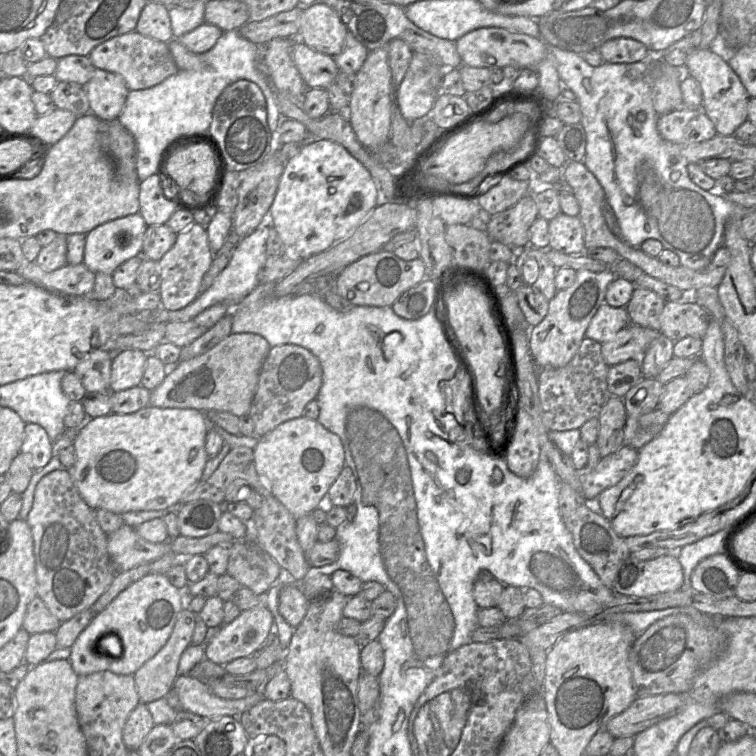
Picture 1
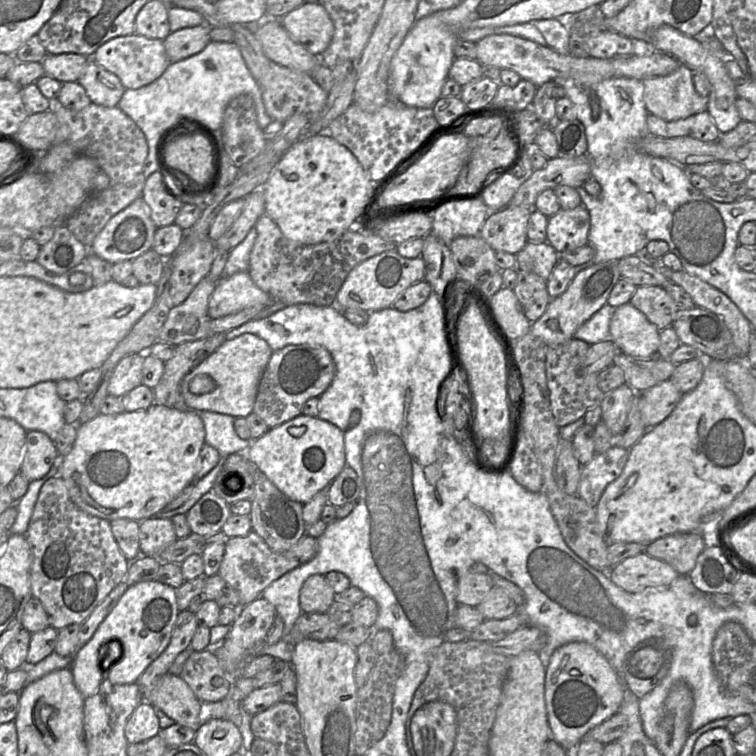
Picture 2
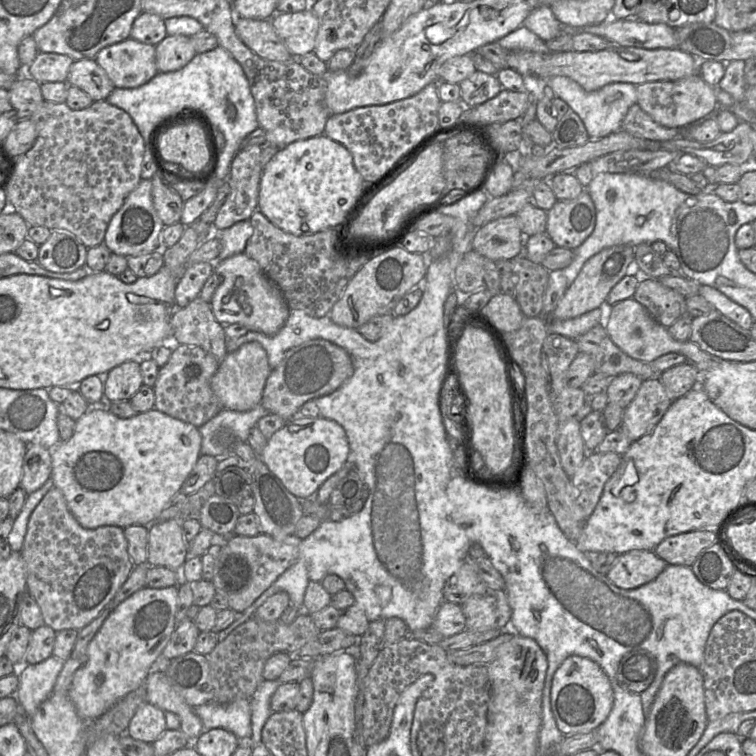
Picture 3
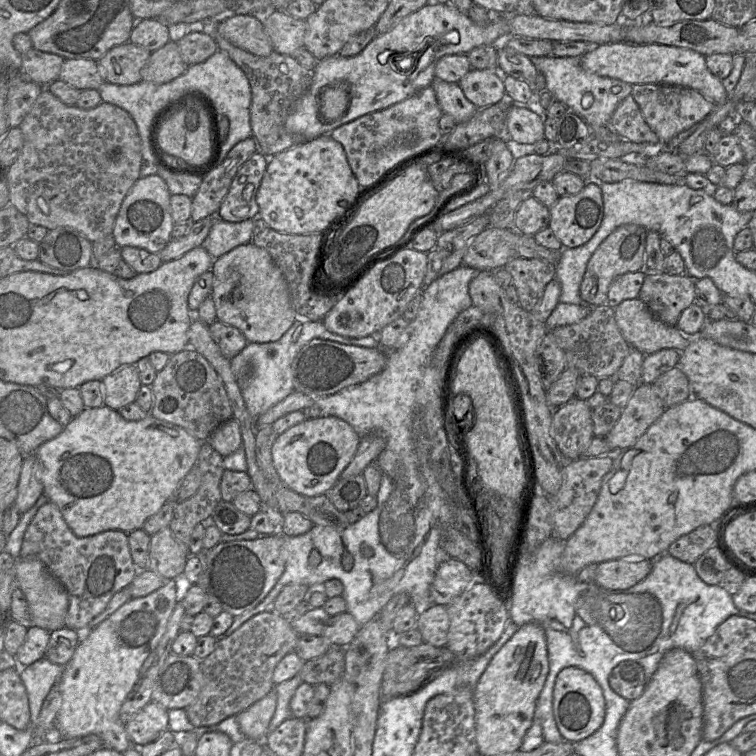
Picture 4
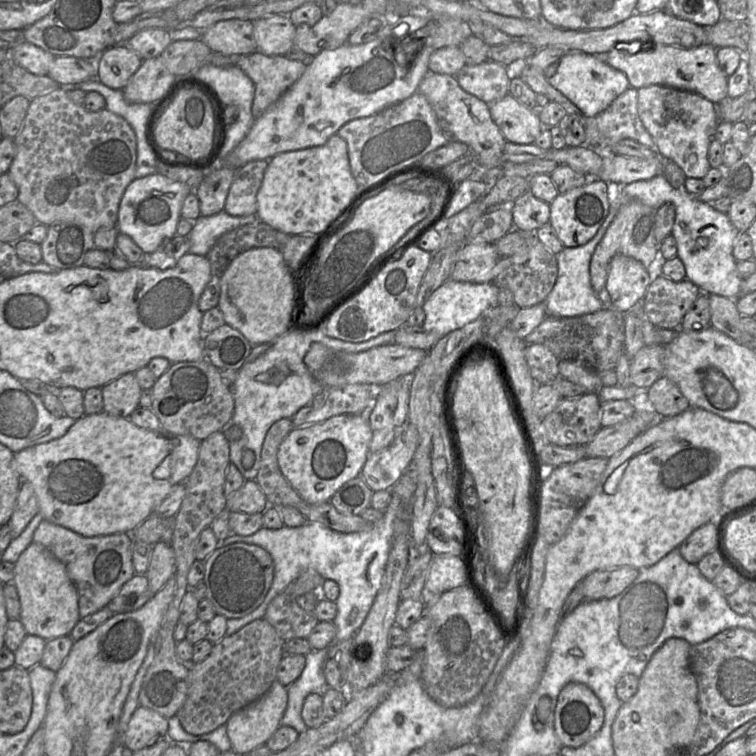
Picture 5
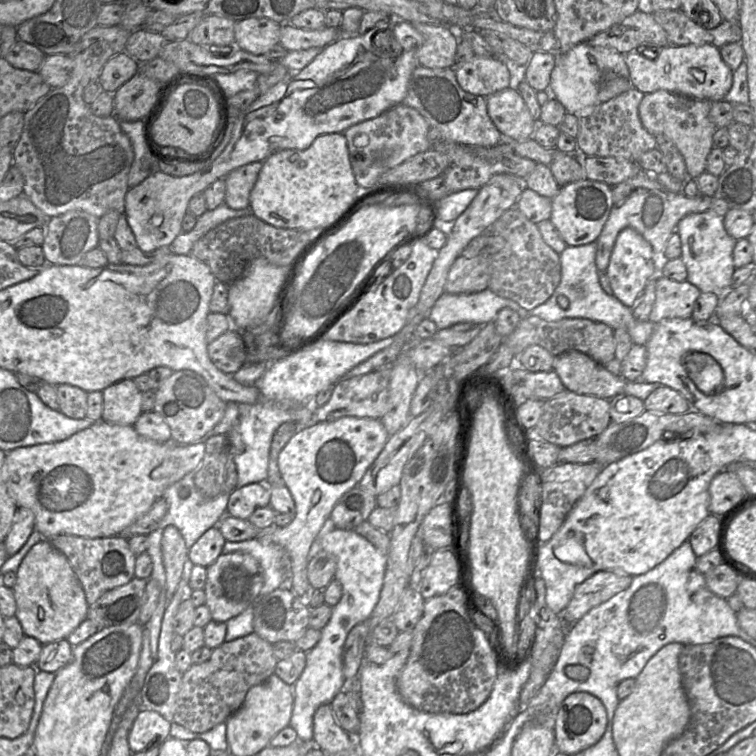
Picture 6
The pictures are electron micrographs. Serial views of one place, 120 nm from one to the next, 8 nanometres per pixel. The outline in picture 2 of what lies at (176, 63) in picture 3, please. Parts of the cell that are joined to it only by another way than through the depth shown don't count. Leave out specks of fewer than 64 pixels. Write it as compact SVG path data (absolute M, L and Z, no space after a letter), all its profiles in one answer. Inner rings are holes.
M206 24L171 32L163 44L170 60L176 63L201 52L210 42L210 29Z

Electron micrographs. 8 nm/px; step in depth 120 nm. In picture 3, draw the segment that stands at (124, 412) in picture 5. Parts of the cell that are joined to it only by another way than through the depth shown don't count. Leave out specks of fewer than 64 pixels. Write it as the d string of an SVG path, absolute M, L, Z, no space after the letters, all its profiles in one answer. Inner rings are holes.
M129 360L112 368L105 377L104 401L130 400L143 385L140 360Z

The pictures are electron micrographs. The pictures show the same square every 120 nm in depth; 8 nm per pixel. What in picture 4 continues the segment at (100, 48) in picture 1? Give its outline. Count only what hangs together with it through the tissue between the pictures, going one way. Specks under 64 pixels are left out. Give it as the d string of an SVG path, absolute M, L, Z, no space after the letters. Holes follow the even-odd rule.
M129 41L112 47L97 62L105 82L132 85L142 80L141 70L151 52Z

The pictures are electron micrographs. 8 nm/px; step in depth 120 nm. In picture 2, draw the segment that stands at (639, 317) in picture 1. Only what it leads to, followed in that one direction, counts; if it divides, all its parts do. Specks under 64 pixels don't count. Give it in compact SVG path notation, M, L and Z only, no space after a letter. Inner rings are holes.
M638 286L630 303L659 331L672 325L679 310L673 298L661 286Z

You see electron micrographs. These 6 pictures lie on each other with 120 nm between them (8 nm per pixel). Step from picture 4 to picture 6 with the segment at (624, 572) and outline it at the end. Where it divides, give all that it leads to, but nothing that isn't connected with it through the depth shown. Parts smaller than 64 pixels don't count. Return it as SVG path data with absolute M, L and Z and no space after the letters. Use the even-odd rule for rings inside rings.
M598 571L579 584L564 609L564 620L573 625L589 610L626 590L633 576L619 571Z

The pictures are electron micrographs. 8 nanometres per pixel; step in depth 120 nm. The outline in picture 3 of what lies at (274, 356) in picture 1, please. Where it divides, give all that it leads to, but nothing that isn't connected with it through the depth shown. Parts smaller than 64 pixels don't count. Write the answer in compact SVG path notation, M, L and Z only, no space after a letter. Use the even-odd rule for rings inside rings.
M324 339L307 341L287 351L279 365L271 370L260 405L269 414L278 415L285 420L292 419L304 403L332 393L352 374L352 360L345 349Z

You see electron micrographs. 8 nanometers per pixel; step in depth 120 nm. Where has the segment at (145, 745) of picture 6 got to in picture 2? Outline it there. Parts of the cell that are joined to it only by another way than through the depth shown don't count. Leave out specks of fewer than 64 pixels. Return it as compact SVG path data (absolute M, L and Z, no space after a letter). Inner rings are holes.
M142 701L126 723L125 737L129 744L136 744L151 739L159 734L160 730L154 706Z

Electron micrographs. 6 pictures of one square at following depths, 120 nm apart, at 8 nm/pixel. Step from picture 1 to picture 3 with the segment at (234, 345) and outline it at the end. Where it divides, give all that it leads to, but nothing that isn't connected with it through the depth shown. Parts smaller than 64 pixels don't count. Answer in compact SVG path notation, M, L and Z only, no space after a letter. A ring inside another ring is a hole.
M259 342L244 343L237 350L227 353L211 378L211 388L223 409L248 411L261 403L266 380L271 372L268 356Z

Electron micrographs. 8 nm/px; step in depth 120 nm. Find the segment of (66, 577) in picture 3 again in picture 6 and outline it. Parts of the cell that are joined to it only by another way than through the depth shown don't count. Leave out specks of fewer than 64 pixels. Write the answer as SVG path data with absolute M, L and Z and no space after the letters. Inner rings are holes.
M61 534L47 540L67 557L83 587L89 606L107 591L125 585L135 577L136 555L124 536L91 539Z

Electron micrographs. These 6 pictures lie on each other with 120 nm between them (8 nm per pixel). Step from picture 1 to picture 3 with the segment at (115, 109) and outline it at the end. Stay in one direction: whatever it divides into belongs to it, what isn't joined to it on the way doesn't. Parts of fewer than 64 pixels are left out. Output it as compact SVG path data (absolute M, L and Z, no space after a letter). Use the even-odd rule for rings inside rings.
M95 58L72 63L66 82L87 93L94 102L106 100L115 86Z

